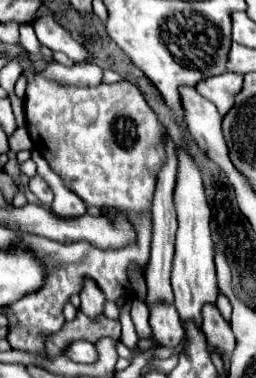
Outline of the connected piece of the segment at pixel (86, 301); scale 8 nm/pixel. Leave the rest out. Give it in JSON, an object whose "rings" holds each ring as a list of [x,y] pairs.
{"rings":[[[87,282],[81,292],[81,312],[85,316],[89,316],[91,320],[95,320],[103,314],[103,304],[105,304],[103,292],[95,284]]]}

